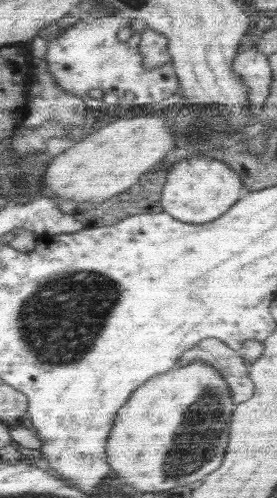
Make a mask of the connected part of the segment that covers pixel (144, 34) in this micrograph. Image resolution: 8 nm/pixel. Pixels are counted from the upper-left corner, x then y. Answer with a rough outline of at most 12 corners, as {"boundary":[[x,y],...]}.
{"boundary":[[155,30],[141,31],[137,49],[144,69],[171,62],[168,38]]}

